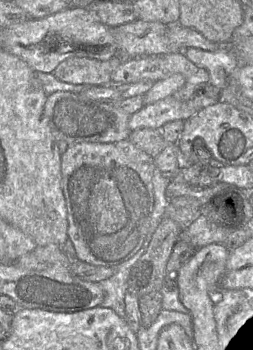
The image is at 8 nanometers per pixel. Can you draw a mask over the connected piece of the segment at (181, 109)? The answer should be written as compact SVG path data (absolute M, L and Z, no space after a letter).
M173 95L153 104L144 105L139 111L131 115L128 122L130 132L151 128L161 130L162 126L173 120L187 120L201 109L213 105L217 99L195 95L187 101L179 101Z

